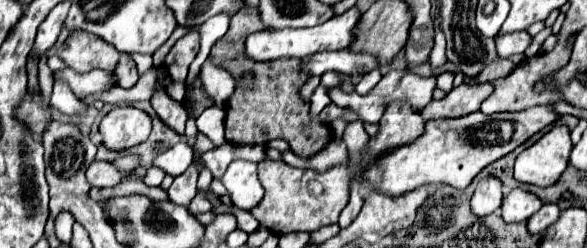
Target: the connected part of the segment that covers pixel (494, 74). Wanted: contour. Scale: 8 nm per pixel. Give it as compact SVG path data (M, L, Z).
M499 59L484 67L475 77L479 82L491 81L509 75L516 65L510 59Z

